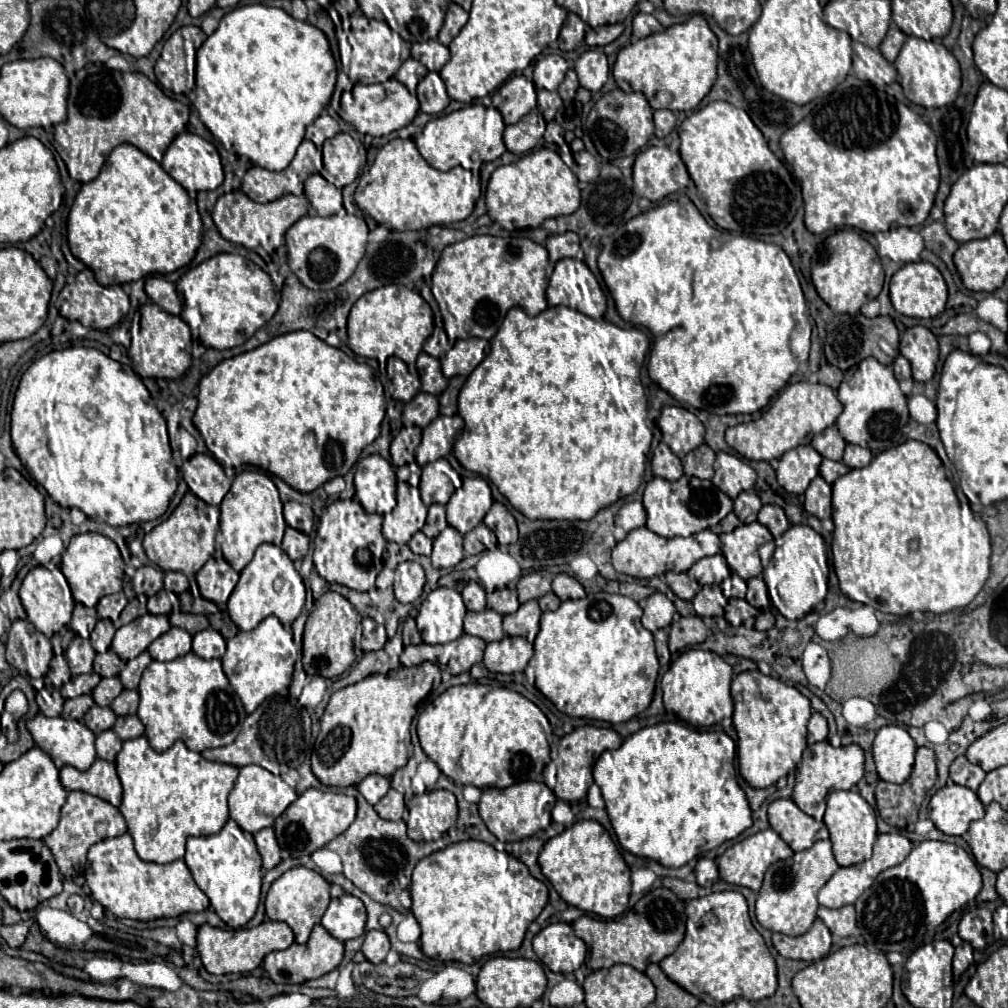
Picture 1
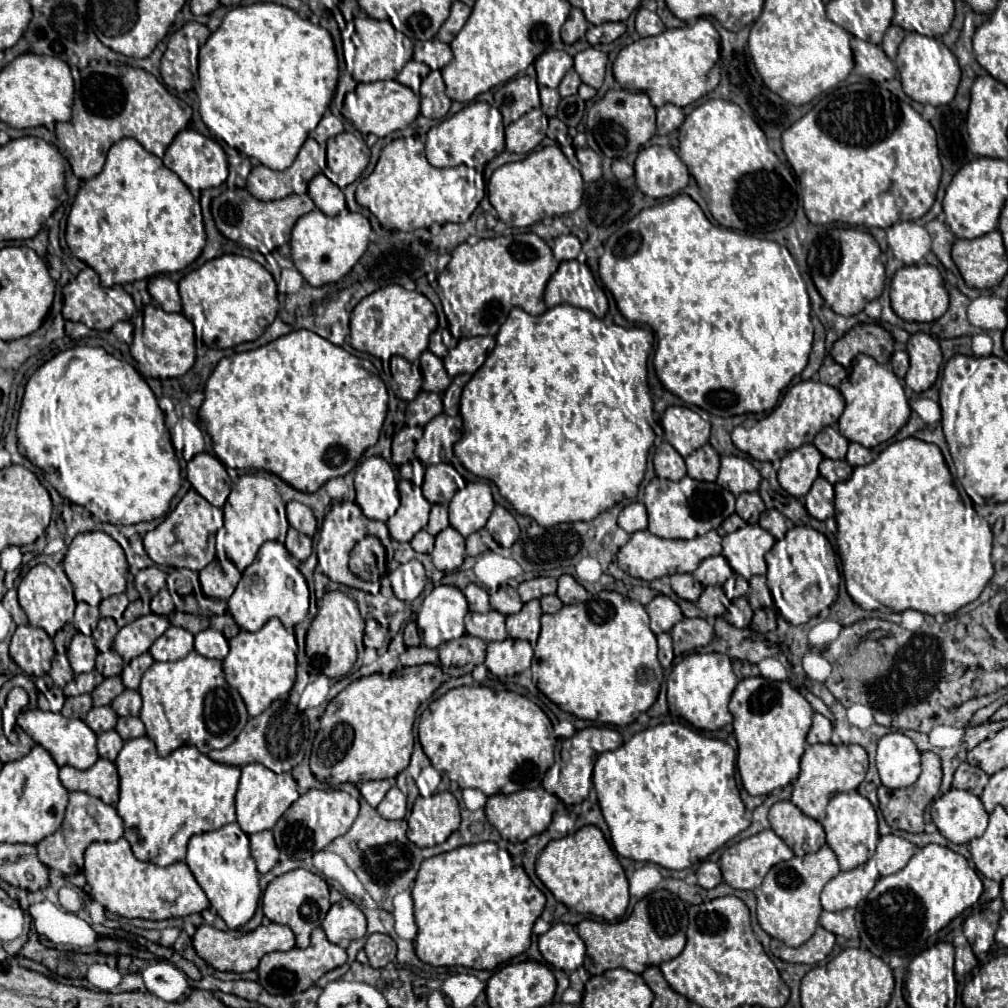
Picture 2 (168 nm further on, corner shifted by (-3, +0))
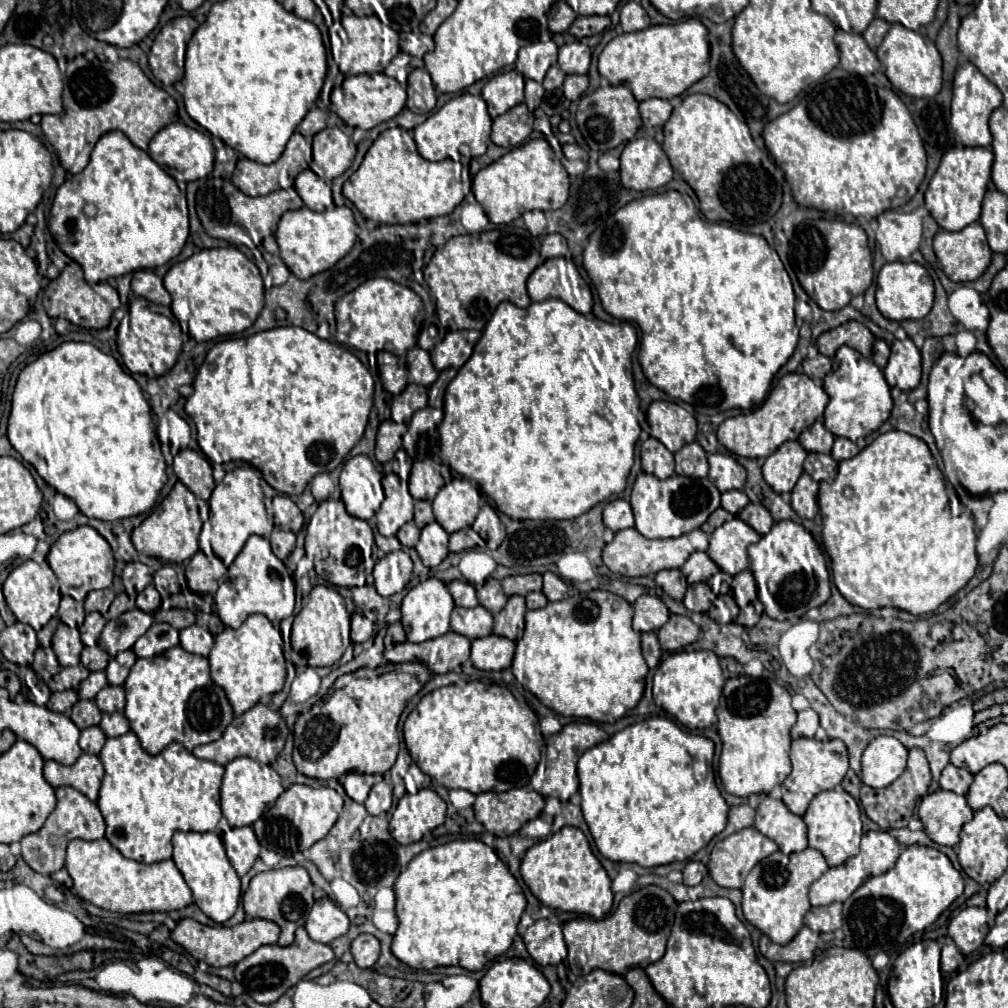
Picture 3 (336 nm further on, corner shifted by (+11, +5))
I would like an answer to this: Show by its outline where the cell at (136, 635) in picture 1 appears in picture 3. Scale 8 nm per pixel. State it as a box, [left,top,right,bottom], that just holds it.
[98,608,154,658]

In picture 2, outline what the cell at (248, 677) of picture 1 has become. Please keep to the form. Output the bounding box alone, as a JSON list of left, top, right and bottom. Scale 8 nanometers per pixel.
[224,619,297,717]

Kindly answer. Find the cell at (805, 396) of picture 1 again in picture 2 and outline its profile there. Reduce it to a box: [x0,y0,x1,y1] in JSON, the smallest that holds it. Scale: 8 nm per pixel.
[732,381,844,461]

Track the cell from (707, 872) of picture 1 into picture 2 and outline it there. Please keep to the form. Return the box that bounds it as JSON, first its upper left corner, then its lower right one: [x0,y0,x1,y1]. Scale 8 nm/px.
[696,861,722,889]

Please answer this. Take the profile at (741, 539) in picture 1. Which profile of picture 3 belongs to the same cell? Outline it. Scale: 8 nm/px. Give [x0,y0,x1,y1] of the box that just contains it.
[706,516,760,576]

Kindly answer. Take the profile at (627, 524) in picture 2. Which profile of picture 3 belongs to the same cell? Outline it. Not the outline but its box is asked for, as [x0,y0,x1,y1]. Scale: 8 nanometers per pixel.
[604,498,634,532]

